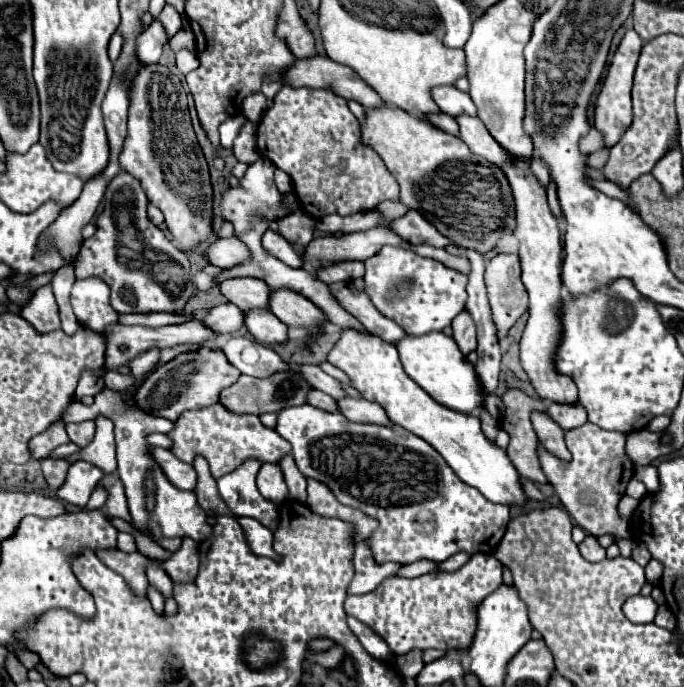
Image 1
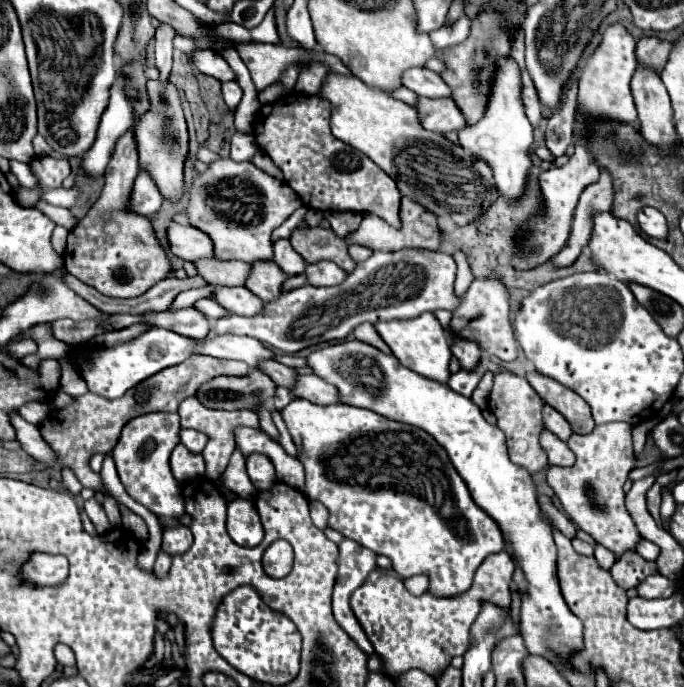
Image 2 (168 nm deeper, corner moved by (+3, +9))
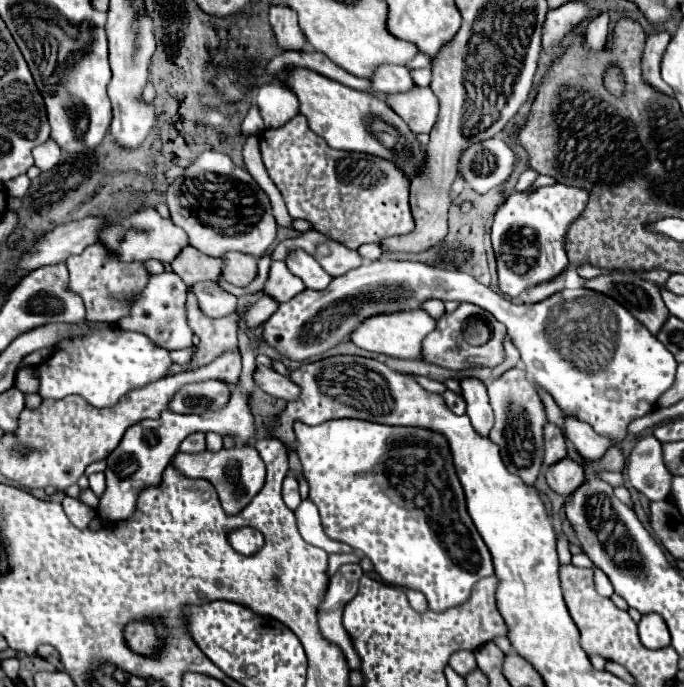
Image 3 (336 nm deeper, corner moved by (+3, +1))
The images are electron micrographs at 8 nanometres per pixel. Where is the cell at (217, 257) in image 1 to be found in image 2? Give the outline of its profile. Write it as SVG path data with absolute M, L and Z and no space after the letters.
M170 222L166 232L168 232L168 244L172 254L182 260L194 262L198 258L208 258L214 254L210 238L194 226L182 226L182 224Z

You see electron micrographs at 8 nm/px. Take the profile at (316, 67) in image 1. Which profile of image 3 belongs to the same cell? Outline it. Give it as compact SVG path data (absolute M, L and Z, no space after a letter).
M248 136L248 138L246 138L246 144L244 144L244 150L242 150L242 156L244 156L246 170L248 170L248 172L252 174L252 178L258 182L258 186L262 186L262 190L272 198L270 202L276 202L278 198L282 198L282 194L278 192L278 188L274 186L274 182L272 182L270 176L266 174L266 168L264 168L262 156L260 156L258 136Z

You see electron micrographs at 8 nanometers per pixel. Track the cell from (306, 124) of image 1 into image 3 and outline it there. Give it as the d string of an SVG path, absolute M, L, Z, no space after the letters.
M296 114L284 126L260 134L264 166L284 196L292 218L304 218L328 238L356 250L364 242L408 234L414 220L408 206L406 178L396 166L370 154L332 150L324 138L312 132L306 116Z

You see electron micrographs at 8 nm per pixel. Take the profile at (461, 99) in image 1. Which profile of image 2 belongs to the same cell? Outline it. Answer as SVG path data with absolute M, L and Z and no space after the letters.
M426 68L406 70L406 74L402 74L402 86L410 88L418 96L426 96L426 98L450 96L450 88L444 84L444 80L436 72L426 70Z

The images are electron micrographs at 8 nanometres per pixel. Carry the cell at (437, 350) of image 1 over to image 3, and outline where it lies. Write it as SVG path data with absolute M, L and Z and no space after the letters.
M408 310L402 314L380 314L368 318L352 334L352 342L364 350L386 354L400 360L422 360L422 340L436 328L436 320L424 310Z

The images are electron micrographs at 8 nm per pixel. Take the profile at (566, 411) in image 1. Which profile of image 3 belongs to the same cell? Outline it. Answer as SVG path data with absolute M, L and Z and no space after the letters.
M546 422L544 424L544 442L546 442L546 456L544 456L544 466L550 466L562 458L568 456L568 448L566 448L566 440L562 436L562 430L552 424Z

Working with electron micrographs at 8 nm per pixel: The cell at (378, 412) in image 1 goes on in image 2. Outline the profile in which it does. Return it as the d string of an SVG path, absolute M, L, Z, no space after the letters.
M298 374L292 392L296 394L296 398L310 400L312 404L322 404L322 406L338 404L336 388L314 374Z

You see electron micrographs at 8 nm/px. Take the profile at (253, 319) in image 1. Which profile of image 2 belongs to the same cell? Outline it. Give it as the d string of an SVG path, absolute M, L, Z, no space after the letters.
M224 286L224 288L216 288L214 296L216 296L216 302L232 314L254 316L262 312L262 300L254 296L248 288Z

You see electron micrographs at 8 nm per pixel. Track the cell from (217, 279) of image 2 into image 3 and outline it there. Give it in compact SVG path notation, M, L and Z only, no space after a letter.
M192 246L182 250L182 254L178 254L172 262L172 270L186 282L186 286L194 286L198 282L218 282L222 278L222 268L222 258L210 258Z

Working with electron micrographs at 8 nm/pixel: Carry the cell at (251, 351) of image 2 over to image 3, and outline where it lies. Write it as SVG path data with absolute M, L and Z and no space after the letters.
M194 346L182 348L182 350L172 350L172 352L170 352L170 356L174 358L174 362L178 362L178 364L188 364L188 362L192 362L192 360L194 360L194 354L196 354Z

